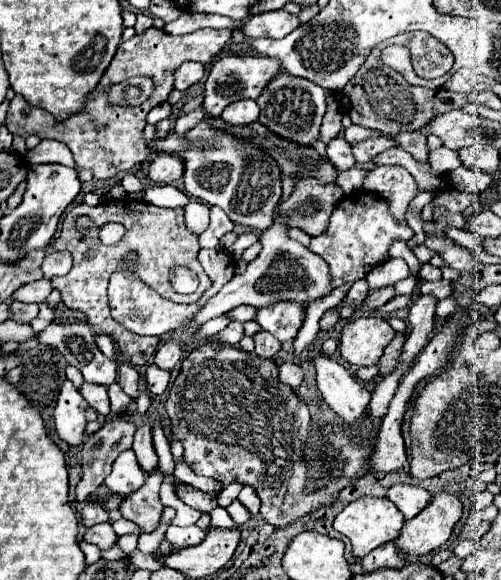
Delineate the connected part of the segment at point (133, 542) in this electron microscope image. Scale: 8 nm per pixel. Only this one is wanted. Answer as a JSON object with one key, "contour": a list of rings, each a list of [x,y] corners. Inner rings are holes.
{"contour":[[[131,533],[131,535],[123,535],[117,539],[117,547],[121,547],[121,551],[125,555],[131,555],[135,549],[137,549],[137,533]]]}

